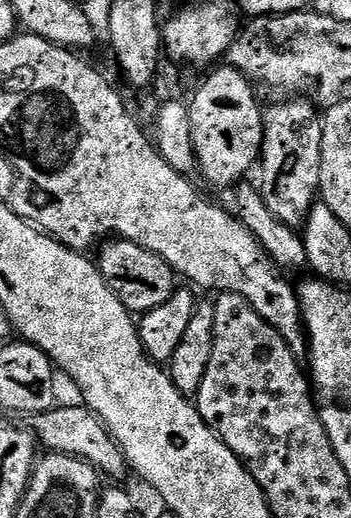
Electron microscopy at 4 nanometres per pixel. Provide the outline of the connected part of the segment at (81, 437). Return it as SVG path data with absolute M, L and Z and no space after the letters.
M84 405L78 407L54 406L52 411L34 415L28 420L28 430L32 431L38 444L53 453L75 455L85 459L97 468L102 476L126 474L127 464L121 446L113 439L113 434L105 428L105 422Z

